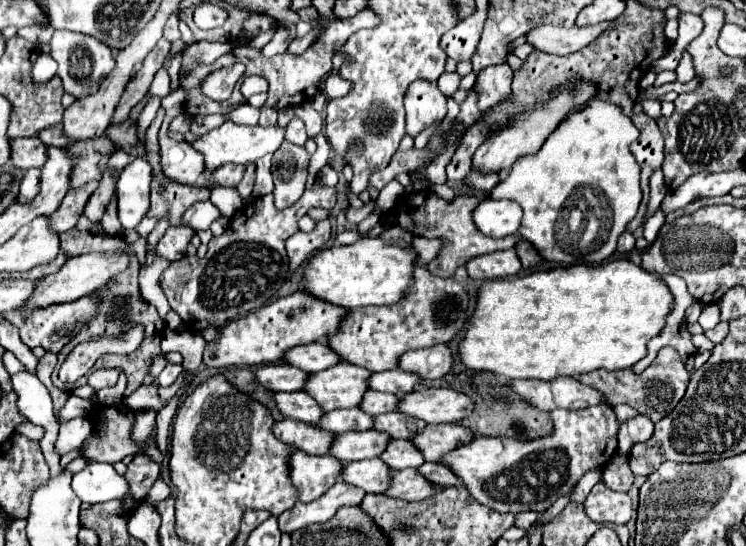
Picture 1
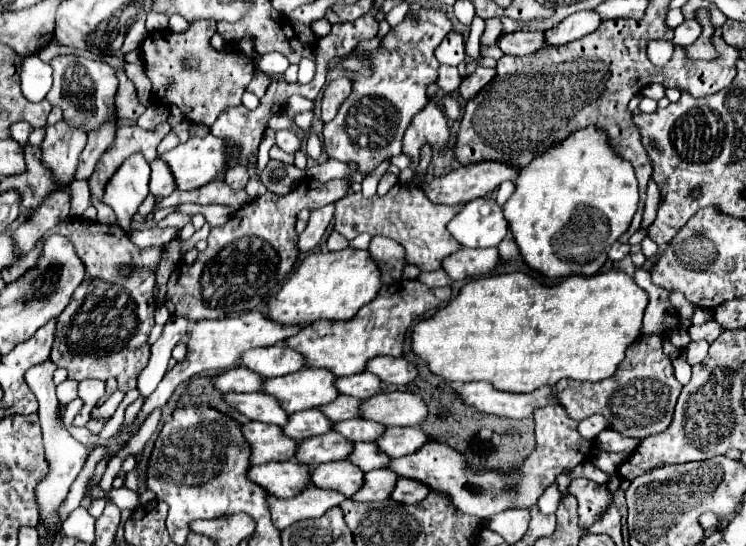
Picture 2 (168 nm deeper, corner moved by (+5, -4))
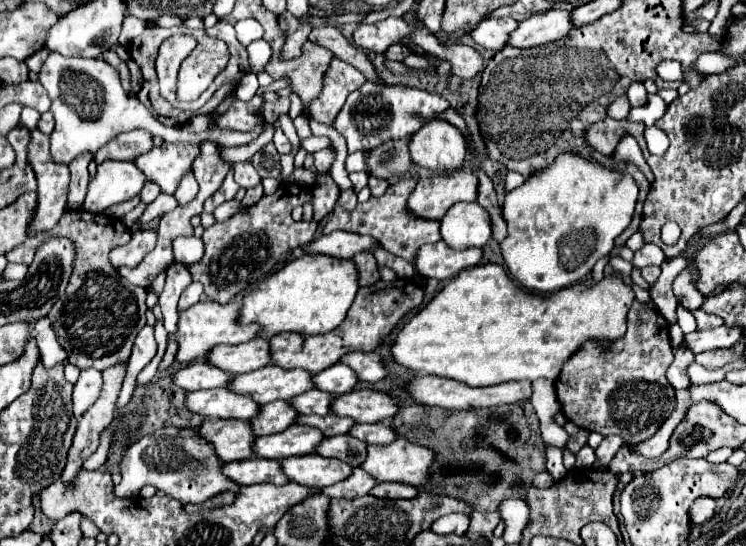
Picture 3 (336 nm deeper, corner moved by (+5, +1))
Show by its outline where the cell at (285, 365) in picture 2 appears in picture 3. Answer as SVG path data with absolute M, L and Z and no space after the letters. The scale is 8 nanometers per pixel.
M259 337L239 345L215 345L209 349L205 359L209 361L209 365L233 375L249 373L271 363L267 345L269 341L259 341Z

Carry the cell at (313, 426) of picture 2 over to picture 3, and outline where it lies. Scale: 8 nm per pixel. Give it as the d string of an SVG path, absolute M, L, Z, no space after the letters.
M273 401L259 407L259 413L249 419L249 425L257 437L279 433L281 429L287 429L287 425L293 425L293 419L297 417L297 411L287 401Z

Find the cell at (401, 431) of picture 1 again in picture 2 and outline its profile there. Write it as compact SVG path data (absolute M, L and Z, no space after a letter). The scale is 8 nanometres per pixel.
M353 418L353 420L345 420L345 422L337 422L335 430L339 434L343 434L345 438L353 438L355 442L375 442L379 436L383 436L383 432L387 430L383 424L379 422L371 422L365 418Z

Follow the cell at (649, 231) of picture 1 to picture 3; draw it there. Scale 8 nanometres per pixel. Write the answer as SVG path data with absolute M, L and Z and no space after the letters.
M643 245L639 251L635 251L635 257L633 257L633 267L637 269L643 269L647 265L661 265L665 261L665 255L663 251L657 247L657 245Z

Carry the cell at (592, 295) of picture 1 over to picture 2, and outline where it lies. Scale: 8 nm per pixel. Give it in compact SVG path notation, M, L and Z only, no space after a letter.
M609 270L609 272L599 272L595 276L567 276L563 278L559 284L547 286L539 280L535 280L531 274L525 272L513 272L513 274L497 274L491 278L479 278L479 280L471 280L467 282L459 296L453 298L449 302L447 308L441 308L433 318L429 320L421 320L411 334L411 342L413 342L413 350L417 356L421 356L429 368L443 376L445 380L451 382L473 382L473 380L487 380L493 386L499 386L501 390L509 390L509 392L533 392L545 384L553 386L557 384L561 378L573 378L573 380L589 380L589 382L599 382L605 378L611 378L617 370L617 366L623 362L627 348L635 342L635 338L639 338L639 330L641 330L641 322L643 322L643 312L649 304L647 294L643 294L643 290L635 284L635 280L631 276L627 276L623 270Z

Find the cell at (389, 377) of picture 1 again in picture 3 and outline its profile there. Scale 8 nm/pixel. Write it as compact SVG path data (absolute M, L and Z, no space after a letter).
M335 363L329 369L323 369L321 373L315 373L311 377L315 389L333 393L333 395L343 395L355 389L357 381L355 381L355 373L351 373L351 369L347 369L347 365L343 363Z

